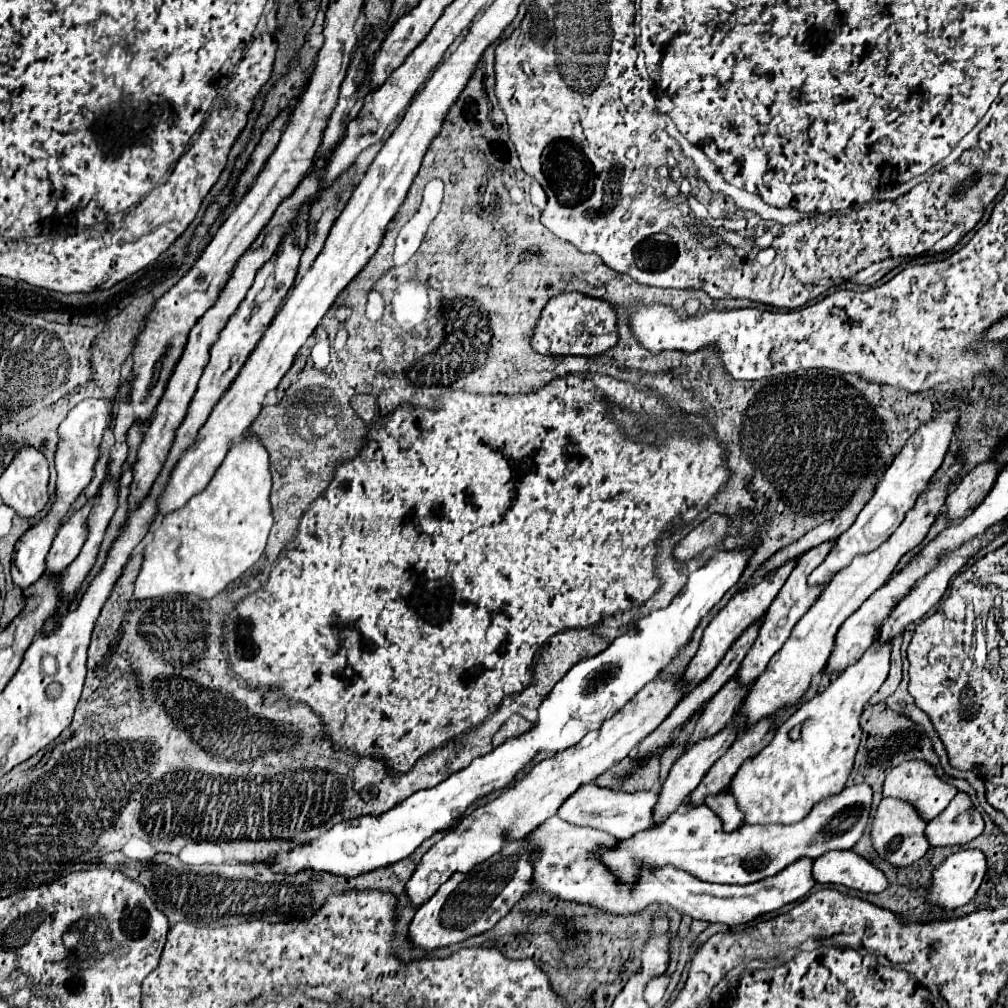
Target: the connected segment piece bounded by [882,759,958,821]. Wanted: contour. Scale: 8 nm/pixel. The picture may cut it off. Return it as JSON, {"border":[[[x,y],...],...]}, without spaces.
{"border":[[[918,759],[918,761],[904,761],[898,767],[894,767],[884,781],[882,793],[884,793],[884,797],[900,797],[900,799],[912,803],[920,811],[920,815],[924,815],[924,819],[930,821],[948,807],[948,803],[958,793],[958,789],[954,785],[942,781],[930,763]]]}

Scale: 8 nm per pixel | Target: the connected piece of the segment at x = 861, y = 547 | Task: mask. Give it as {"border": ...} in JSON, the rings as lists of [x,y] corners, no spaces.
{"border":[[[956,409],[944,411],[934,421],[922,425],[912,435],[912,439],[908,439],[908,443],[902,447],[900,455],[884,471],[882,479],[876,485],[874,495],[864,505],[864,509],[858,513],[858,519],[854,521],[854,525],[836,539],[834,549],[828,553],[824,563],[816,571],[812,571],[812,575],[808,577],[808,585],[812,585],[812,587],[828,585],[828,579],[832,579],[832,575],[842,571],[844,567],[848,567],[848,563],[852,563],[852,559],[856,555],[864,555],[864,553],[878,549],[896,531],[896,527],[900,527],[900,523],[904,521],[904,515],[916,505],[916,499],[922,495],[922,491],[934,477],[934,473],[940,469],[942,459],[952,441],[952,431],[954,431],[956,419],[958,419]]]}

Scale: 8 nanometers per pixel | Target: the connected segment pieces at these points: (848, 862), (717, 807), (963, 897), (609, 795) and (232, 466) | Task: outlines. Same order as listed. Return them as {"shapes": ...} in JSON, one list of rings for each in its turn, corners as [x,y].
{"shapes":[[[[852,849],[826,851],[814,861],[814,879],[818,883],[836,883],[864,893],[880,893],[888,887],[886,875]]],[[[720,793],[720,795],[712,797],[712,799],[708,799],[706,805],[724,821],[726,831],[734,831],[736,827],[742,825],[744,815],[740,815],[740,811],[736,807],[736,801],[728,793]]],[[[966,849],[966,851],[958,851],[950,857],[946,857],[946,861],[934,871],[934,879],[930,885],[930,895],[928,899],[944,909],[954,909],[960,905],[966,905],[972,895],[976,893],[976,889],[980,887],[980,873],[986,873],[986,855],[980,849]]],[[[592,783],[580,785],[576,793],[572,793],[558,809],[558,817],[580,827],[592,827],[610,833],[616,839],[632,837],[636,831],[644,831],[652,827],[652,807],[656,805],[658,791],[636,791],[636,793],[624,793],[624,791],[612,791],[606,787],[598,787]]],[[[248,429],[242,435],[242,439],[230,445],[226,459],[218,467],[208,487],[200,495],[192,497],[186,503],[186,507],[166,513],[162,523],[154,527],[154,531],[150,533],[152,535],[150,543],[144,549],[140,573],[134,581],[134,597],[140,601],[158,599],[158,597],[172,595],[172,593],[174,595],[194,593],[200,599],[216,597],[228,583],[236,581],[244,571],[248,571],[264,553],[270,529],[274,525],[270,489],[272,489],[272,473],[270,473],[268,449]]]]}

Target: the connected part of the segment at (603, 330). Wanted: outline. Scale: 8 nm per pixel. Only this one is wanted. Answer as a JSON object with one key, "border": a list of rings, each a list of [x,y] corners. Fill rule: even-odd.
{"border":[[[578,291],[552,297],[544,307],[540,323],[536,325],[536,335],[532,337],[532,347],[544,355],[596,355],[616,347],[616,343],[618,315],[614,305]]]}

